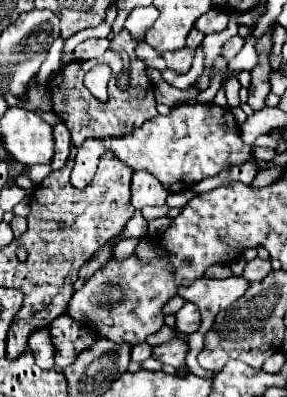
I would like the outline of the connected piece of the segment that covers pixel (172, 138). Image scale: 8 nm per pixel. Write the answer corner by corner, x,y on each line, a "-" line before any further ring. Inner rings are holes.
181,104
171,108
167,116
155,116
123,138
87,138
77,152
71,172
71,184
85,188
95,176
97,162
103,154
115,154
131,170
147,170
159,178
167,192
183,192
193,188
207,176
219,174
227,164
245,164
253,158
251,148
241,140
239,124
231,110
217,104

